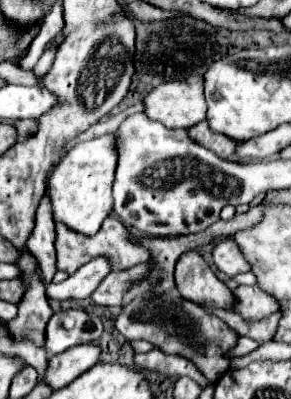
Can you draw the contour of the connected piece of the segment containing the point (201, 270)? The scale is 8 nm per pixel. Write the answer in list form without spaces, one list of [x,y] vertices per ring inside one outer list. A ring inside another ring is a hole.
[[[194,250],[180,256],[176,264],[176,286],[182,298],[200,306],[232,308],[236,302],[228,286],[216,278],[208,262]]]

